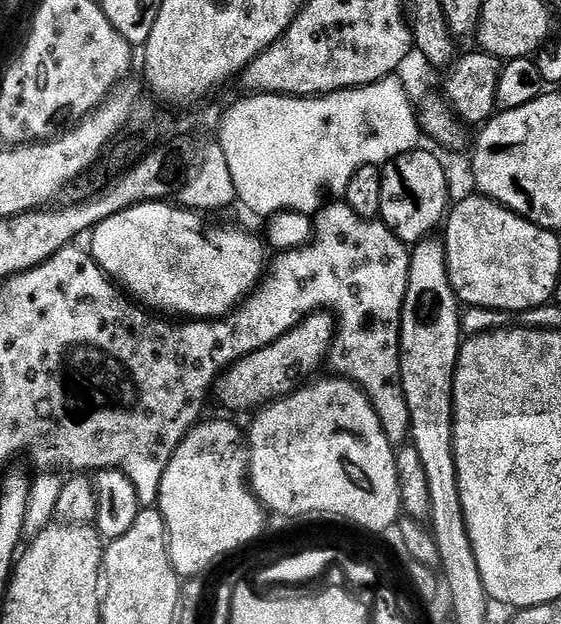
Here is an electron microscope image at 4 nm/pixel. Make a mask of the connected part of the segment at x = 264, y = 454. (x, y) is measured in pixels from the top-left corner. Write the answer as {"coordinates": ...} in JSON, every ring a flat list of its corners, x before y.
{"coordinates":[[330,379,300,386,290,396,280,396,279,399,271,401,270,404,254,413,255,421,251,424,251,436,249,432,249,481,256,486,259,495,267,501,267,504,271,504,272,508,279,509,281,512,299,513,312,509,327,509,330,512,342,512,344,515,355,517,355,520,359,520,360,524,365,524,368,528,383,528,383,525,390,524,392,518,399,520,401,516,397,466,395,465,396,449,391,439,385,434,366,394,352,380]]}

